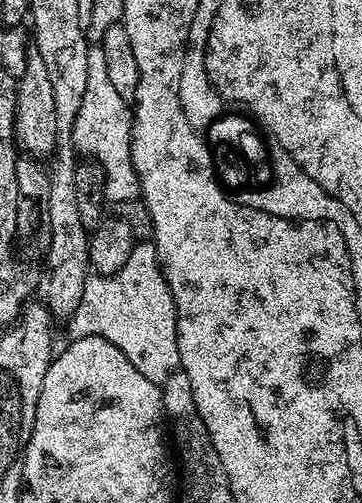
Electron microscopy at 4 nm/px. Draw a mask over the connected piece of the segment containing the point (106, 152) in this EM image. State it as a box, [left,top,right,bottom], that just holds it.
[75,47,141,203]

